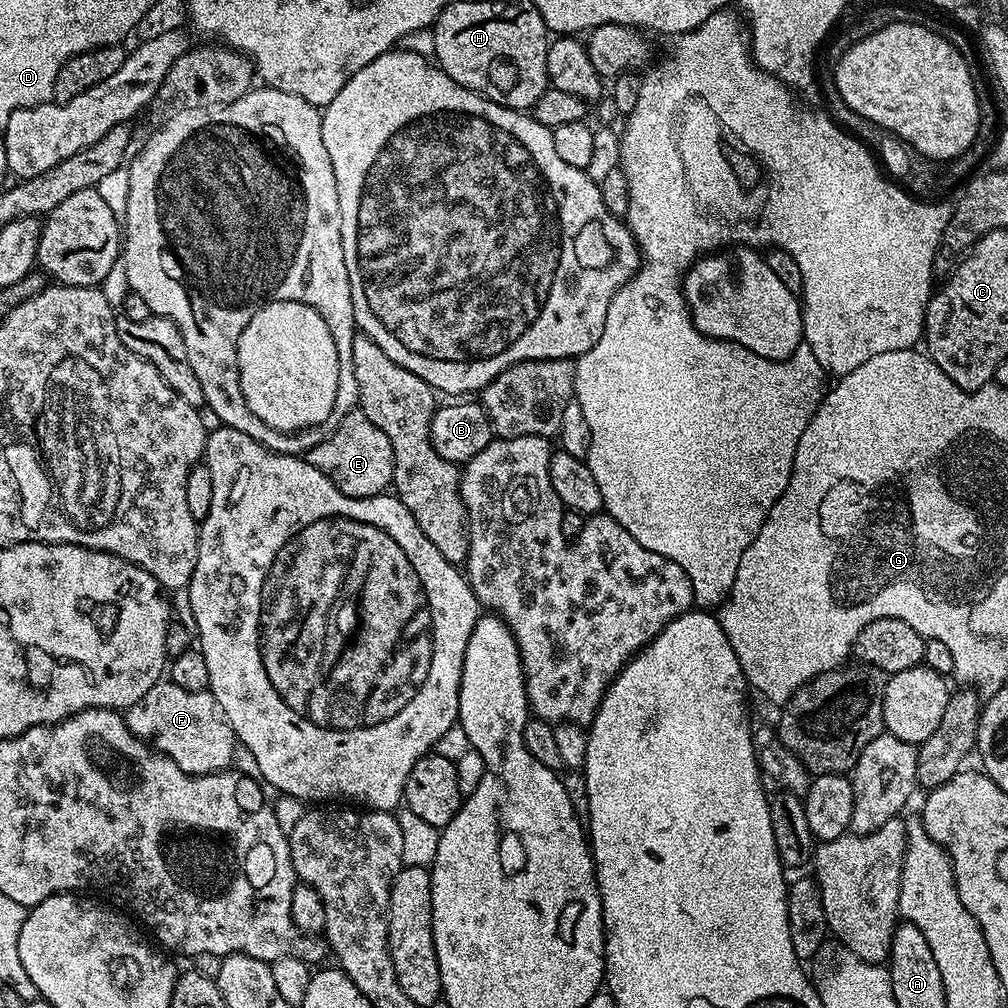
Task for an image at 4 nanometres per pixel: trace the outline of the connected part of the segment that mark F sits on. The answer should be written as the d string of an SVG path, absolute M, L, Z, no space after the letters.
M162 678L126 710L126 719L129 730L138 739L150 742L151 747L170 757L186 774L205 776L233 767L238 741L211 691L184 690L170 678Z

